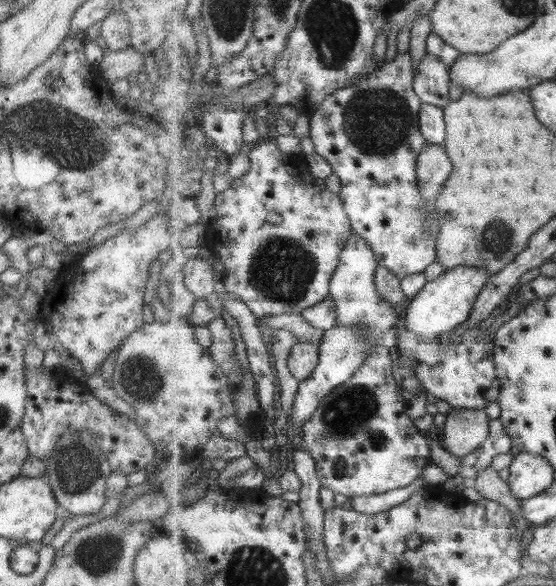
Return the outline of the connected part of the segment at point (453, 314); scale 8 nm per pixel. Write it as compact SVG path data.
M471 266L446 270L434 281L427 282L421 293L410 301L404 318L405 329L415 332L415 335L429 343L439 340L439 336L452 334L473 314L475 302L489 278L491 275L485 269Z

